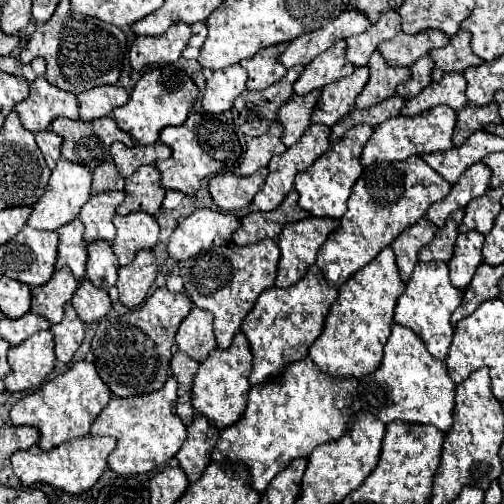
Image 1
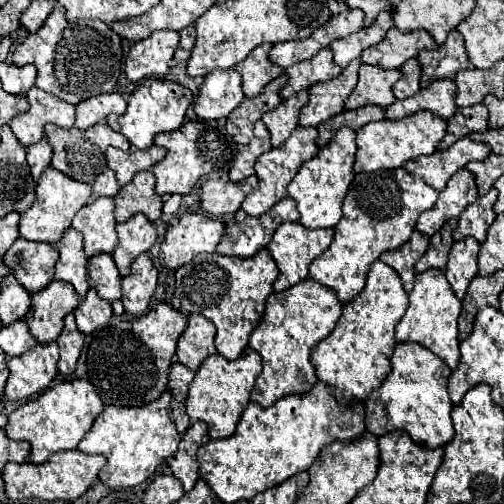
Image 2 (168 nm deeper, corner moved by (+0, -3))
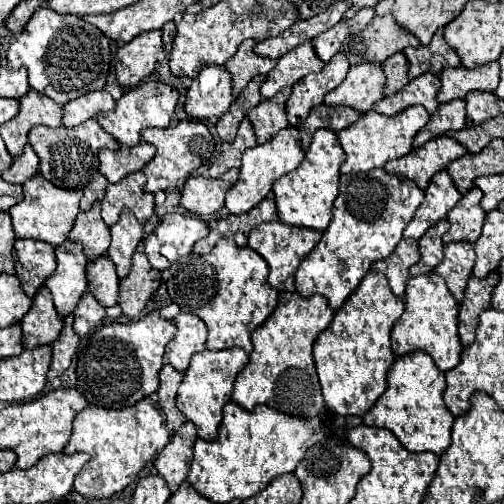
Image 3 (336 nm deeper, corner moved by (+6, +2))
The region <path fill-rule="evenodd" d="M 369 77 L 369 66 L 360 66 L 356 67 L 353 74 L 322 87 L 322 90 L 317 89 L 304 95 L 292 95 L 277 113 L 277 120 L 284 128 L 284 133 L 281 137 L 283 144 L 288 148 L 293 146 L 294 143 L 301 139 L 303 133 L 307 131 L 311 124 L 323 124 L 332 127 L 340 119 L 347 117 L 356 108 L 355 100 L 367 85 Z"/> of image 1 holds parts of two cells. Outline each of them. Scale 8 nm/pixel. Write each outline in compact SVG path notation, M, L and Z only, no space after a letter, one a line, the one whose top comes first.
M369 66L356 67L353 74L322 87L319 101L313 108L312 124L332 127L354 111L357 96L367 85Z
M319 89L304 95L294 94L279 109L277 120L284 128L281 139L288 148L297 143L312 124L311 115L320 95Z

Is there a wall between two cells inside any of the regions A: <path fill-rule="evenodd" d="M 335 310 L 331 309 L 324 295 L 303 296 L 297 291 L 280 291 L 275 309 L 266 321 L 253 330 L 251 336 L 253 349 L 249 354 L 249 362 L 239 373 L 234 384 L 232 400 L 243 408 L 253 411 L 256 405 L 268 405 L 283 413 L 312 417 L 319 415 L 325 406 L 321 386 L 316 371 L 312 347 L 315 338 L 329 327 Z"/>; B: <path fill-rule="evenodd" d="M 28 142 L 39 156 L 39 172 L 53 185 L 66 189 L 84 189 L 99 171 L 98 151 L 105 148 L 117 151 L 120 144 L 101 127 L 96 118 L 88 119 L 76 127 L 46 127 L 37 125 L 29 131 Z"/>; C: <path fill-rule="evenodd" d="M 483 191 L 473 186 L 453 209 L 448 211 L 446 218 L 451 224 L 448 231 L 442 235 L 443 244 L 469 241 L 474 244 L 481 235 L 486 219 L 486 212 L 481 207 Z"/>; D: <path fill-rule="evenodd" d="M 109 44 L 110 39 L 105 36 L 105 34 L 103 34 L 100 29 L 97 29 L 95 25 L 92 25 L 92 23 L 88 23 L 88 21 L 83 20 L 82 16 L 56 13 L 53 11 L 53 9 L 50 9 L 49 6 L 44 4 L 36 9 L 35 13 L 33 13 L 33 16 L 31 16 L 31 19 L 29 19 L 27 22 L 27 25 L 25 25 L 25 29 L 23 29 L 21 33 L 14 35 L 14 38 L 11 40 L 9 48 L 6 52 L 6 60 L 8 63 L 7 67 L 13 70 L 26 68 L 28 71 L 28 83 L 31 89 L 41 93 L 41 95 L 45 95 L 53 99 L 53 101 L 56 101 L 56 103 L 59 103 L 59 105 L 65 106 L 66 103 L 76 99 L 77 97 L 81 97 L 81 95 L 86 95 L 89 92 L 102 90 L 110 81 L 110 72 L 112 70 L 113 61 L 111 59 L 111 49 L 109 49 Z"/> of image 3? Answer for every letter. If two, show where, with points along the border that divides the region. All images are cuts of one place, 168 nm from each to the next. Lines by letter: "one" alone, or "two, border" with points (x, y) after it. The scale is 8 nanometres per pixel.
A: one
B: one
C: one
D: one

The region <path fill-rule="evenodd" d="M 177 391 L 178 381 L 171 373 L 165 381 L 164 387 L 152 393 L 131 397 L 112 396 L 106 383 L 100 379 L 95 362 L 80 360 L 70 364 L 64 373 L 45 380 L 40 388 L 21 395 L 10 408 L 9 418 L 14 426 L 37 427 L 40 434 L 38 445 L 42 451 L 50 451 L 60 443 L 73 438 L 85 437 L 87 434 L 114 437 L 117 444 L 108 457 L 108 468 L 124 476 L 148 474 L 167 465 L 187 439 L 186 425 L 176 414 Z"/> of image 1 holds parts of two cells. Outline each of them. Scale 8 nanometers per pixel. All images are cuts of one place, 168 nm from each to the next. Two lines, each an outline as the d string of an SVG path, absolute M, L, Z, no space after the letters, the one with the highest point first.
M80 360L70 364L64 373L45 380L40 388L21 395L10 408L9 418L14 426L37 427L39 447L50 451L60 443L90 434L91 425L111 399L112 393L100 379L95 362Z
M171 373L164 387L152 393L112 396L90 427L90 435L110 436L117 440L115 449L108 457L108 468L124 476L148 474L167 465L175 457L187 439L186 425L176 414L177 391L178 381Z

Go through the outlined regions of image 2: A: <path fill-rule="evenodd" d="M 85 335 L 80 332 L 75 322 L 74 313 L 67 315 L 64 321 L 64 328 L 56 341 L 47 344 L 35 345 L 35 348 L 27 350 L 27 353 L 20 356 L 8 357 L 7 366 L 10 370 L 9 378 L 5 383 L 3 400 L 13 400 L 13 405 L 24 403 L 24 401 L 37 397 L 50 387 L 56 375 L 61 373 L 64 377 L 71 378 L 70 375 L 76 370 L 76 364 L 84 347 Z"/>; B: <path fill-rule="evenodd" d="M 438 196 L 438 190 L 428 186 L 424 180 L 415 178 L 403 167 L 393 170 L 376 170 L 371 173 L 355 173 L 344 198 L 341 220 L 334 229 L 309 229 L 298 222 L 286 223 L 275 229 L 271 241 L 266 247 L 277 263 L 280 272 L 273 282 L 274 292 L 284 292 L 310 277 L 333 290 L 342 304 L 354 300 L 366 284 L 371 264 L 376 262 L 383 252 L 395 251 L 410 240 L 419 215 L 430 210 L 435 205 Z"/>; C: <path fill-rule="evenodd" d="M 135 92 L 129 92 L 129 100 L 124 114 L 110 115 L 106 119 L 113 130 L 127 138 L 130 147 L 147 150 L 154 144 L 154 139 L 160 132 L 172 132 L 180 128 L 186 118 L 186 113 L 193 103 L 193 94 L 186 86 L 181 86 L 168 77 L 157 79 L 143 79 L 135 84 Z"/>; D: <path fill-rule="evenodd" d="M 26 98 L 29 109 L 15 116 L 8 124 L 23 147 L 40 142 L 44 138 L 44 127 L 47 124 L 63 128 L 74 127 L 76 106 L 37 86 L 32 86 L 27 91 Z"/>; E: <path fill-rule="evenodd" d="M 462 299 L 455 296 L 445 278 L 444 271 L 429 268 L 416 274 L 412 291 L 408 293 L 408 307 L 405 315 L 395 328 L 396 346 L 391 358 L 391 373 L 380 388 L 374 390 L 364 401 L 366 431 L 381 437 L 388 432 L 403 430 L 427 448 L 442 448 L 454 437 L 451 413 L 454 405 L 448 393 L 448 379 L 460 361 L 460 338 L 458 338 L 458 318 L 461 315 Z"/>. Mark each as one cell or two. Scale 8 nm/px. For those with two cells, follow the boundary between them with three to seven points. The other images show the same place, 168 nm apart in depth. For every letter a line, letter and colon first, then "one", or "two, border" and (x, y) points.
A: two, border (56, 340), (59, 353), (57, 361), (58, 371)
B: two, border (334, 229), (330, 244), (308, 266), (308, 276)
C: one
D: one
E: two, border (396, 343), (408, 341), (424, 345), (452, 370)

